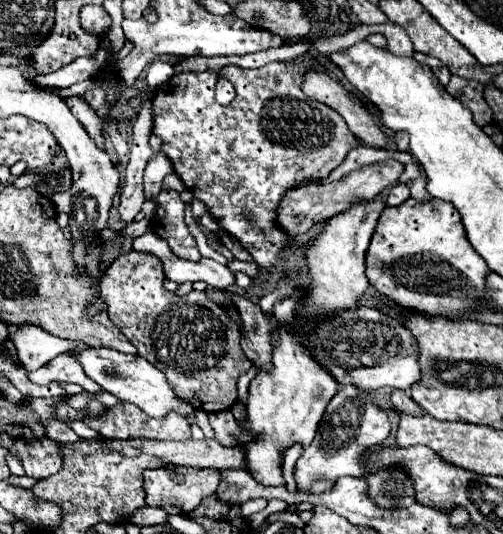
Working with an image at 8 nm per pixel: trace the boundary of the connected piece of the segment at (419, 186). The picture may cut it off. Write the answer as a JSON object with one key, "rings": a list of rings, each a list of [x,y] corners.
{"rings":[[[425,176],[409,181],[407,186],[412,192],[412,198],[430,198],[430,194],[426,190],[427,178]]]}

